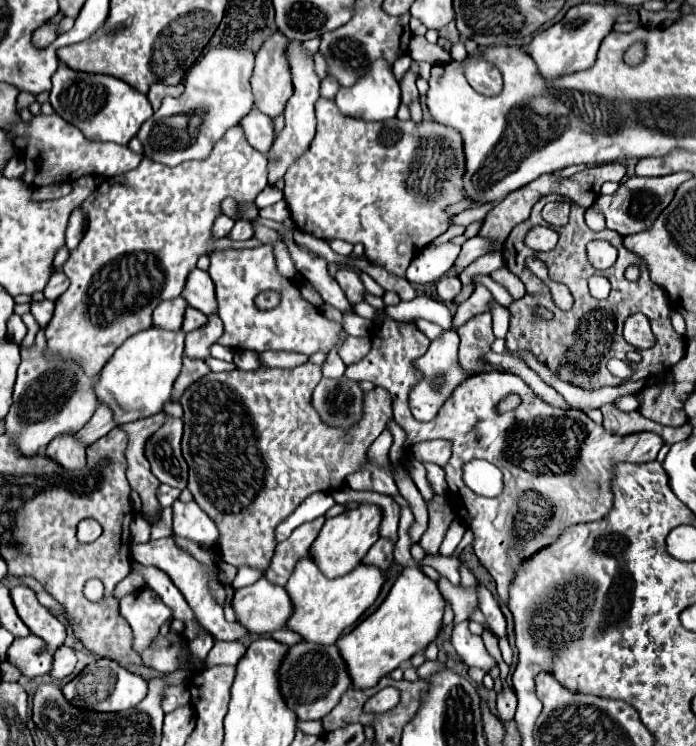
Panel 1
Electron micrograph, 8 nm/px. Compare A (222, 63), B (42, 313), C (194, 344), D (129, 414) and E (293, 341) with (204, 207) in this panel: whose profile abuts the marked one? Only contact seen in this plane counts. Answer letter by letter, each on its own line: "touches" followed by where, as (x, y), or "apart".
A: touches (190, 159)
B: touches (51, 316)
C: apart
D: touches (121, 345)
E: touches (235, 248)

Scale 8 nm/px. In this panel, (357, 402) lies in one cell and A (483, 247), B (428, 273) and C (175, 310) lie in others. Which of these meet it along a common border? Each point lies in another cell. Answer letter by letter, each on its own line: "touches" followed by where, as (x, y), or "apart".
A: apart
B: apart
C: apart

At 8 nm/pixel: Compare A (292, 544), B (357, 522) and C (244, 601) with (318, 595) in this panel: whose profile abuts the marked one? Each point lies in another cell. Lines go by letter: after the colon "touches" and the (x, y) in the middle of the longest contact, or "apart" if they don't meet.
A: touches (293, 569)
B: touches (323, 572)
C: touches (291, 605)

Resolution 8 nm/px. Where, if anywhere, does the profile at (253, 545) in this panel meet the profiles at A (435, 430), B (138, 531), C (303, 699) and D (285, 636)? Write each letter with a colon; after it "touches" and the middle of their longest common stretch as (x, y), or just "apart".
A: touches (389, 397)
B: apart
C: apart
D: apart

